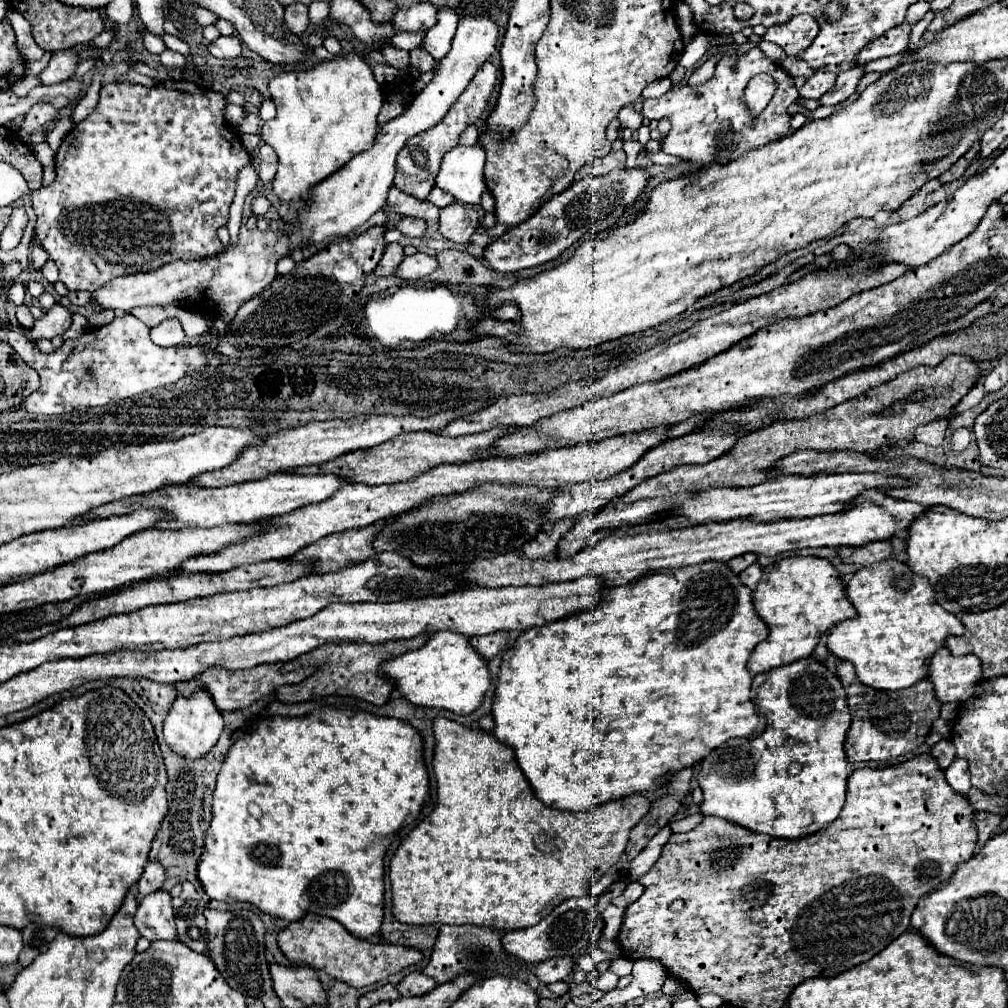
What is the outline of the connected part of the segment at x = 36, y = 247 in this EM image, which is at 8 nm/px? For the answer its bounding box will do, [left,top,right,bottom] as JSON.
[31,238,47,268]

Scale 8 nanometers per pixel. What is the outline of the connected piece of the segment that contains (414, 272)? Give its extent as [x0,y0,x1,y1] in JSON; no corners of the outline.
[395,254,437,280]

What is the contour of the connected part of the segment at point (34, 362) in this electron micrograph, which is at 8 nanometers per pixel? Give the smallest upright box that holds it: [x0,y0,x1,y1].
[9,314,207,418]

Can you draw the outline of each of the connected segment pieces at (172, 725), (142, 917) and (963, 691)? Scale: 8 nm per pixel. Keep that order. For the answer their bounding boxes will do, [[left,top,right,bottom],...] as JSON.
[[163,686,223,758],[135,890,177,940],[929,648,983,702]]

